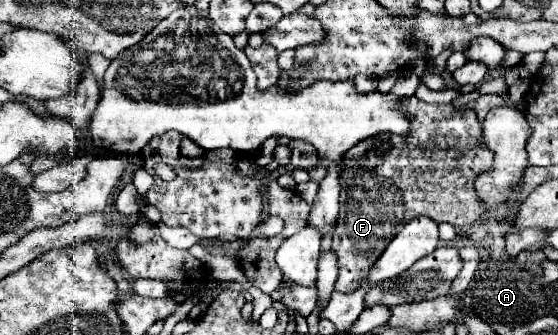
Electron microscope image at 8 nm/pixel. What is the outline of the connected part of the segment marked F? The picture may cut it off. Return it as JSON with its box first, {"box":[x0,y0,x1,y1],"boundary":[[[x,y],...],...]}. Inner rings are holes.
{"box":[332,97,492,293],"boundary":[[[416,97],[402,101],[402,109],[414,115],[414,129],[410,137],[370,137],[346,153],[348,165],[342,165],[340,173],[340,217],[332,243],[332,251],[338,259],[338,281],[334,287],[338,293],[352,293],[360,289],[358,285],[362,285],[368,277],[368,271],[378,261],[386,245],[414,217],[428,215],[438,223],[448,221],[460,235],[464,235],[484,215],[482,203],[474,191],[474,181],[476,175],[492,167],[492,151],[480,143],[482,129],[476,113],[466,109],[454,113],[452,105],[430,105]]]}

